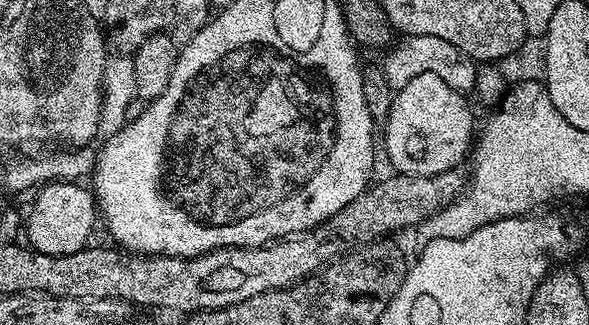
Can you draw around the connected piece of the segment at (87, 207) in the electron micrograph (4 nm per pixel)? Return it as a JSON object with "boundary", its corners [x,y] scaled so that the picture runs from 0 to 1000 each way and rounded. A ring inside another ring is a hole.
{"boundary":[[[90,557],[59,591],[61,615],[48,649],[46,757],[80,785],[117,785],[151,757],[156,708],[166,698],[163,603],[136,557]]]}

